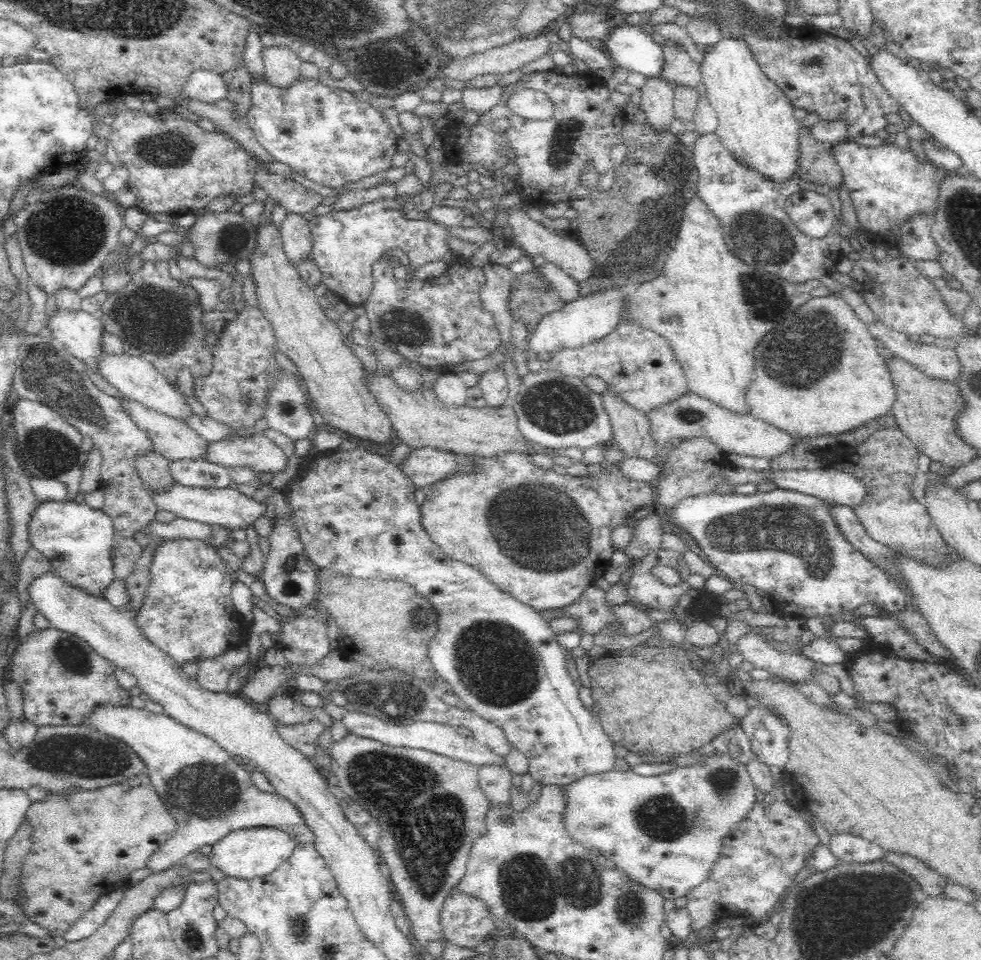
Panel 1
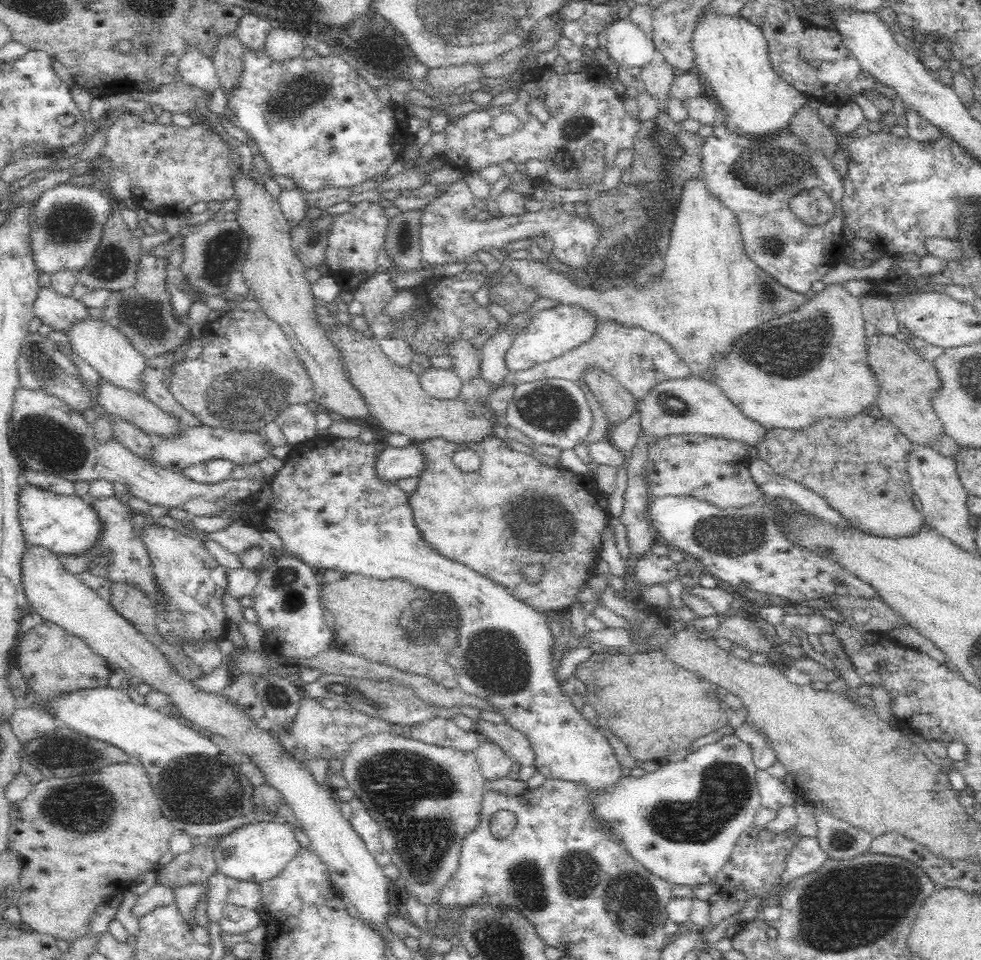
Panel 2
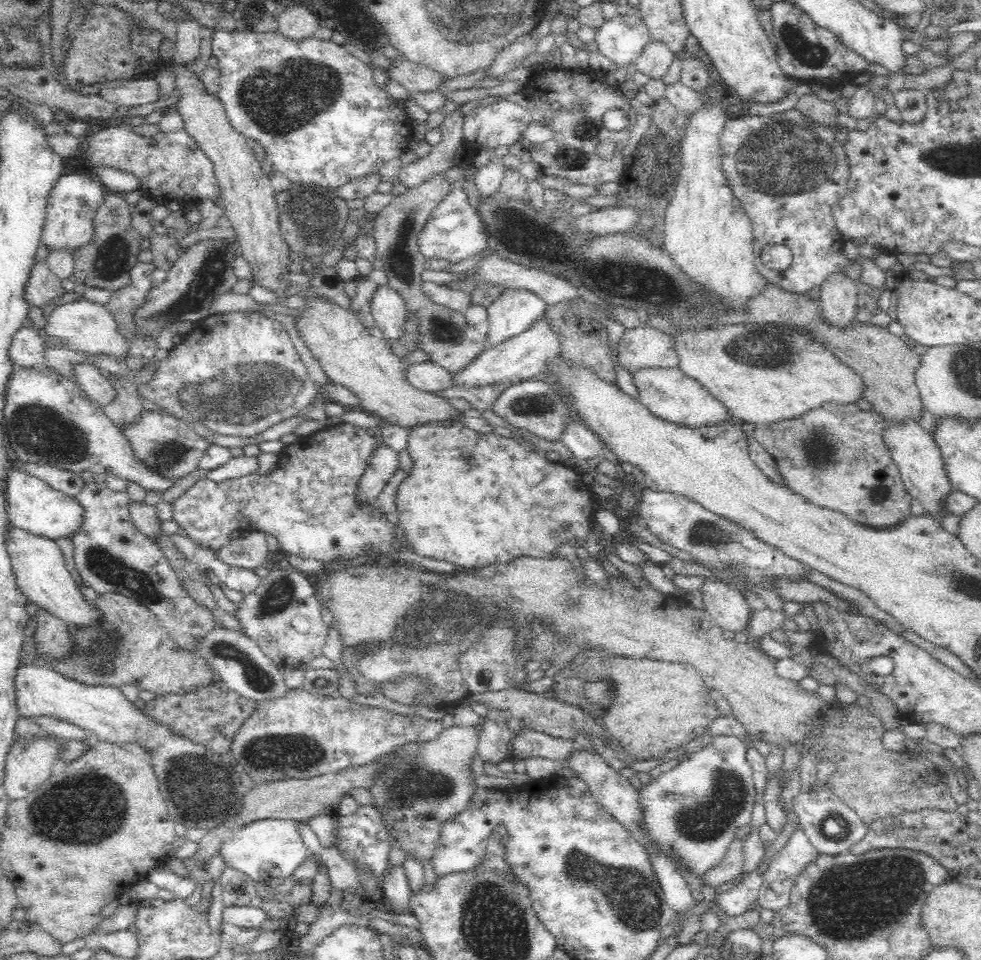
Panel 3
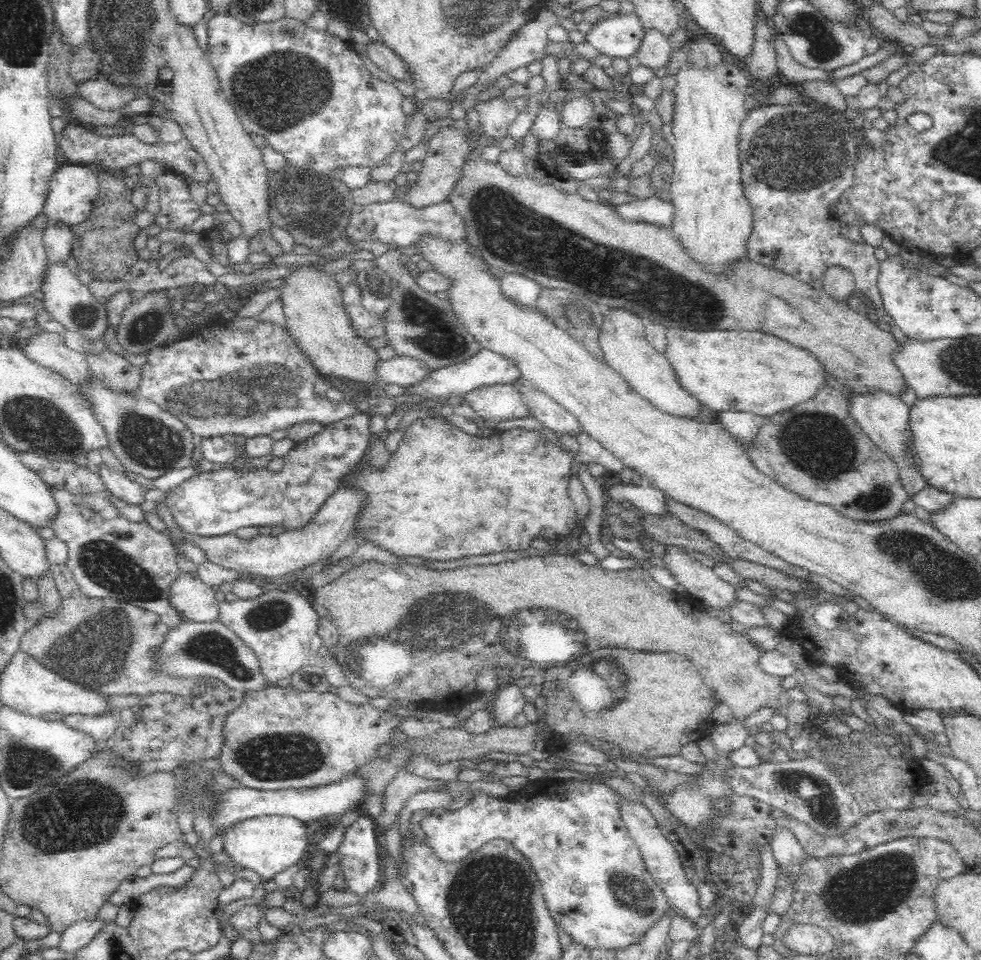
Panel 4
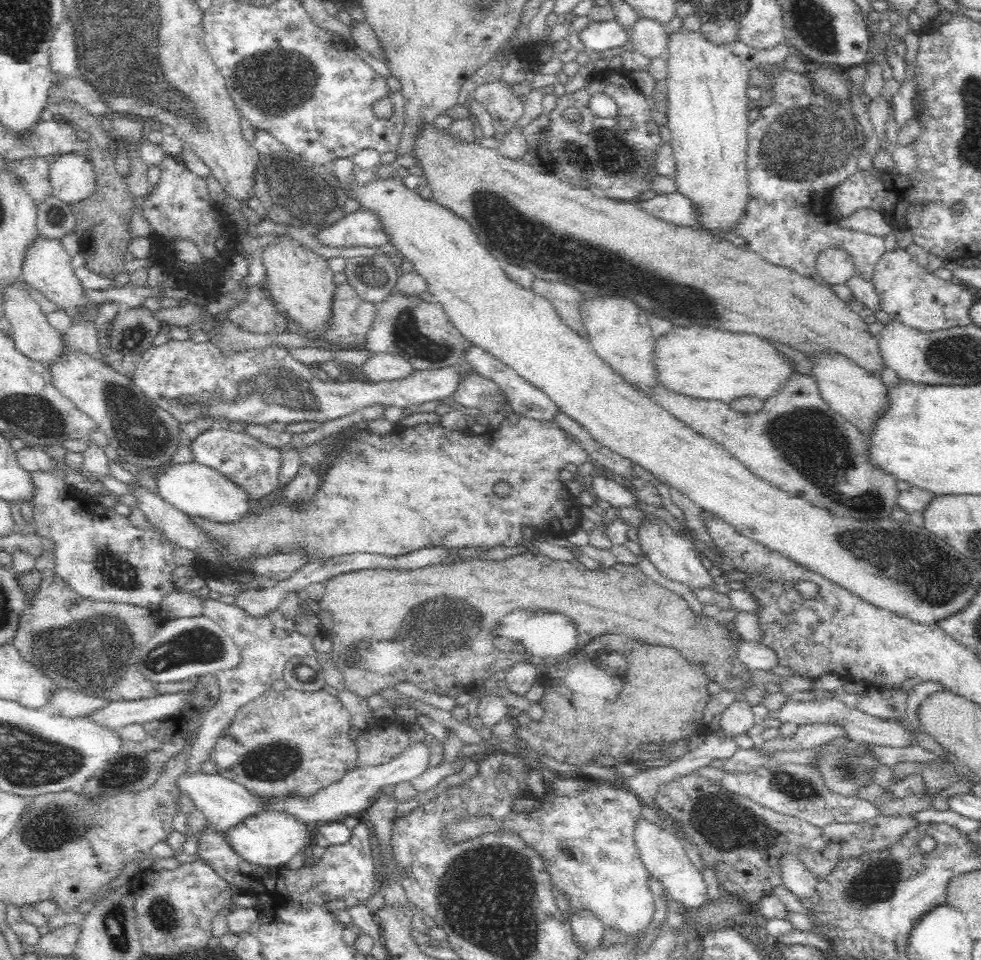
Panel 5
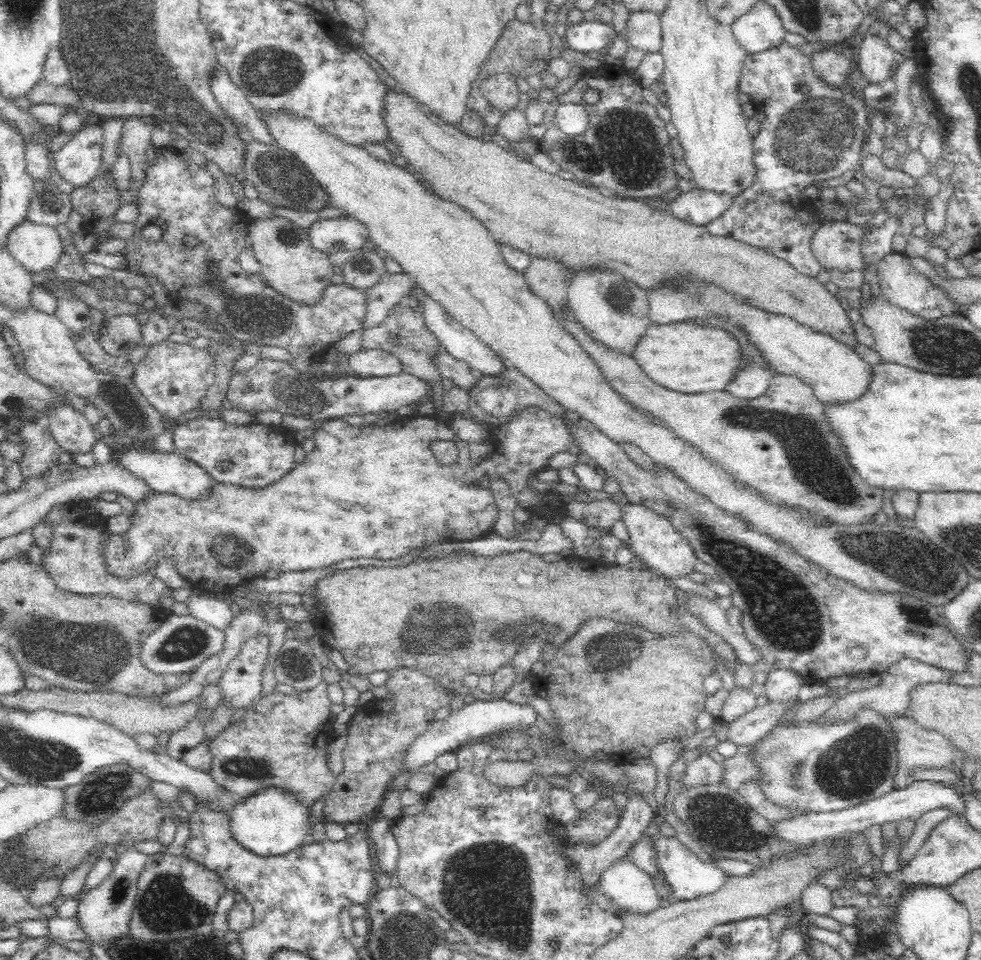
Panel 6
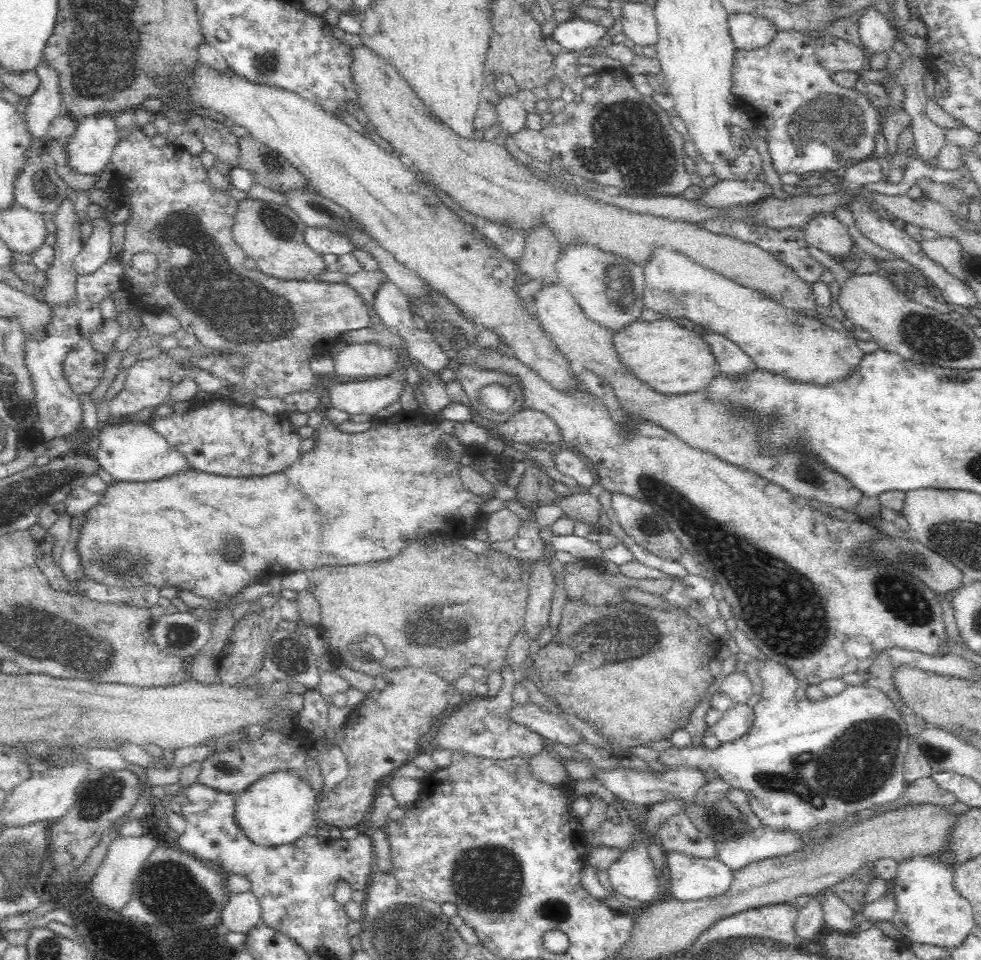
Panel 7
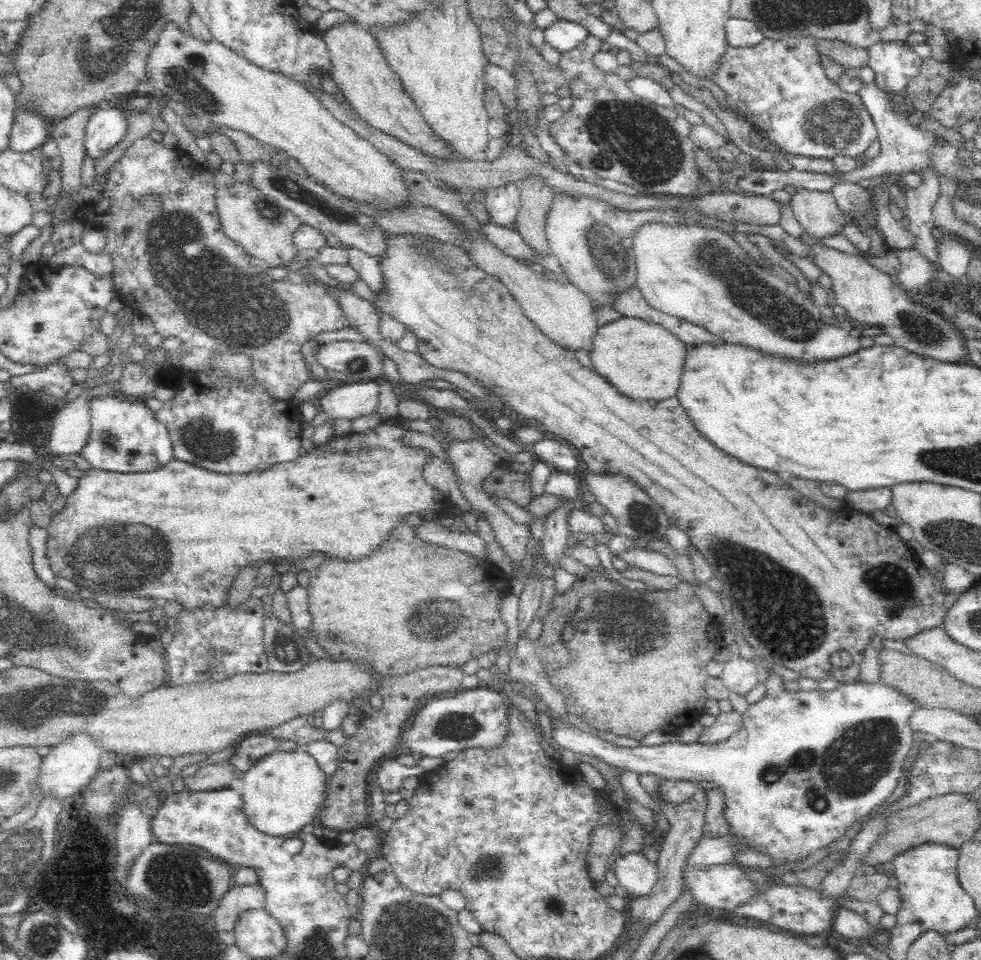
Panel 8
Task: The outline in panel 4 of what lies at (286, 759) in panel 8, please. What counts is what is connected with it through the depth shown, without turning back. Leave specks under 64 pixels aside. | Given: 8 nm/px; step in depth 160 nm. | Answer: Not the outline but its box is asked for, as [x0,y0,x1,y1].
[223,815,313,883]

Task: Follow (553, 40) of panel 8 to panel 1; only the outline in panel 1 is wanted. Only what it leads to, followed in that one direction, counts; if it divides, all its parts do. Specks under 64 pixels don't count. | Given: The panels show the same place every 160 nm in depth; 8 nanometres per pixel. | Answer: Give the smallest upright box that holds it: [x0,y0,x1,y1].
[603,24,665,78]

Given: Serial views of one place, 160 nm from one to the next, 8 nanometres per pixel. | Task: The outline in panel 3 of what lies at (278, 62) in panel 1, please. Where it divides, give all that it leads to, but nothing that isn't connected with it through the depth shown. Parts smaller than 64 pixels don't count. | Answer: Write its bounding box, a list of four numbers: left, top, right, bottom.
[276,5,318,43]

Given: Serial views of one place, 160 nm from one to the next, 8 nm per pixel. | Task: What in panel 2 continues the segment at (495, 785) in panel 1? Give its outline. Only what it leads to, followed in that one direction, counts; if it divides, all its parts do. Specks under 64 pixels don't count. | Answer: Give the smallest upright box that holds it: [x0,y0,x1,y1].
[475,737,511,782]

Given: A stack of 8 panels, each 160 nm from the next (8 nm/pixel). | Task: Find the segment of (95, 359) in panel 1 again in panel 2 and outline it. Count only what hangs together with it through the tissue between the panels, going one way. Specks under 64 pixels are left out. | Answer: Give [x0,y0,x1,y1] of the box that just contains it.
[34,286,90,335]

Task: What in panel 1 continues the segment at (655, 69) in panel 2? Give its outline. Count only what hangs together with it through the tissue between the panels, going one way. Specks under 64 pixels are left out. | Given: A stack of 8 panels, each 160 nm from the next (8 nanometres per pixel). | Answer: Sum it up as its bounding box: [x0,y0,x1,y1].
[638,77,675,134]

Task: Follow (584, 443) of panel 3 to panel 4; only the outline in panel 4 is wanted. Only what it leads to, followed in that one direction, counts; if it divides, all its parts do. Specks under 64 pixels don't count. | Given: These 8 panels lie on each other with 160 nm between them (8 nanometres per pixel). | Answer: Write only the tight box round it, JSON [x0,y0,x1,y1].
[514,379,584,440]

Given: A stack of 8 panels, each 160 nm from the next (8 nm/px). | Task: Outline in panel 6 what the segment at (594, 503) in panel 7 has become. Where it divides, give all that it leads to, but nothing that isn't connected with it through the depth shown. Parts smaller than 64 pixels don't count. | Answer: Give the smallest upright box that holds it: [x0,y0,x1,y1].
[567,499,624,533]

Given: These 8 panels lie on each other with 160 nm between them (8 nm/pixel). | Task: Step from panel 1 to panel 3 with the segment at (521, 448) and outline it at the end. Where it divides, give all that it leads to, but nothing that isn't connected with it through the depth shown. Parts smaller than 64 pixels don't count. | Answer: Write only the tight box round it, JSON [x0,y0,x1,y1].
[296,297,464,430]

